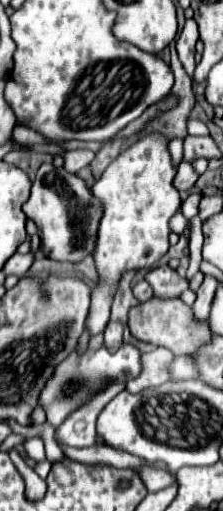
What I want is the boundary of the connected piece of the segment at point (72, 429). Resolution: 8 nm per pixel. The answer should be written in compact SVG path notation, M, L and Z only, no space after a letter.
M124 380L106 382L106 388L98 390L98 394L92 394L90 402L70 412L64 424L58 426L56 438L68 446L94 446L96 444L96 416L124 388L126 388Z

